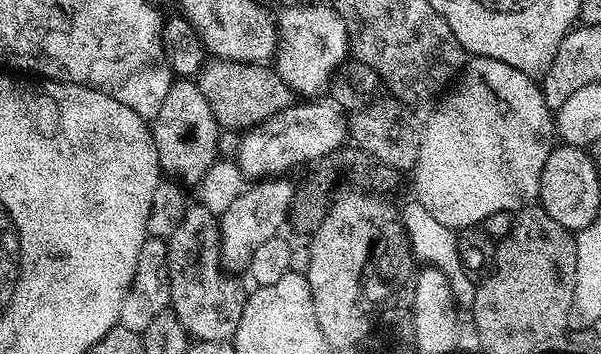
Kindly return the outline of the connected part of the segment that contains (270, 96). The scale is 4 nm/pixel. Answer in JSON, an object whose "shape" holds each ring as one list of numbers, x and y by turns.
{"shape":[[206,61,196,84,203,96,207,96,207,104,211,104,211,112,215,112,217,125,226,131,248,132,280,110,286,110,295,98,293,91,280,78,276,69,249,62]]}

